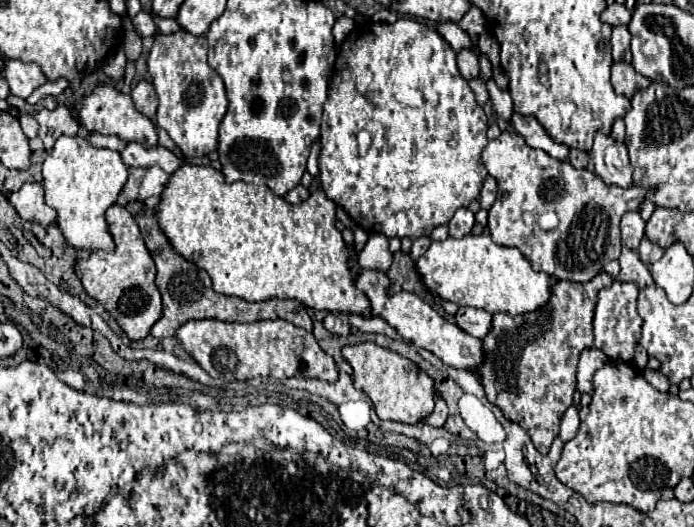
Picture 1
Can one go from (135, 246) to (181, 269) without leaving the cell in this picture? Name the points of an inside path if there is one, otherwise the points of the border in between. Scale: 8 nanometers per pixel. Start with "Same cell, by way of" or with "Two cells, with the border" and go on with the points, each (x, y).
Two cells, with the border (125, 206), (129, 213), (137, 220), (146, 246), (149, 253), (153, 256), (153, 261), (156, 265), (156, 284), (162, 297), (162, 315), (159, 319)

